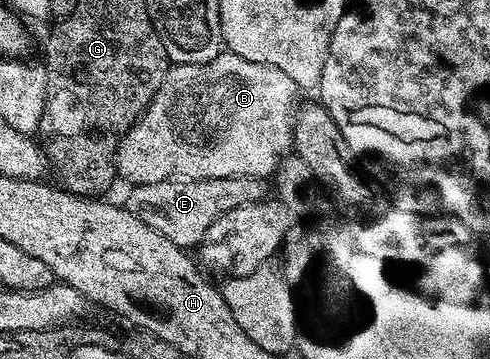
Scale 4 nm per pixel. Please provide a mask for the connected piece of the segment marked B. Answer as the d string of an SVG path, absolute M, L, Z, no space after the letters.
M222 50L206 63L170 66L147 109L117 146L117 173L129 185L164 179L218 179L255 177L268 180L293 145L293 121L299 89L283 69L247 61L231 50Z

